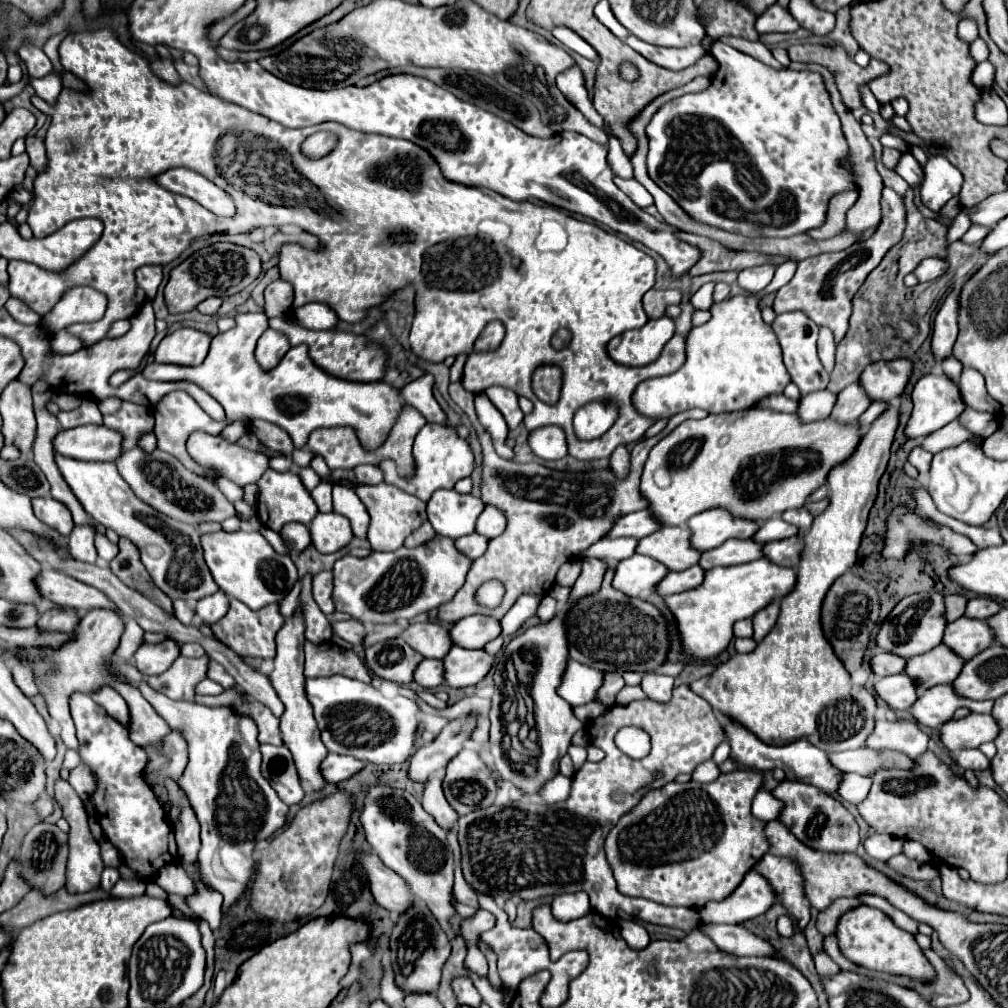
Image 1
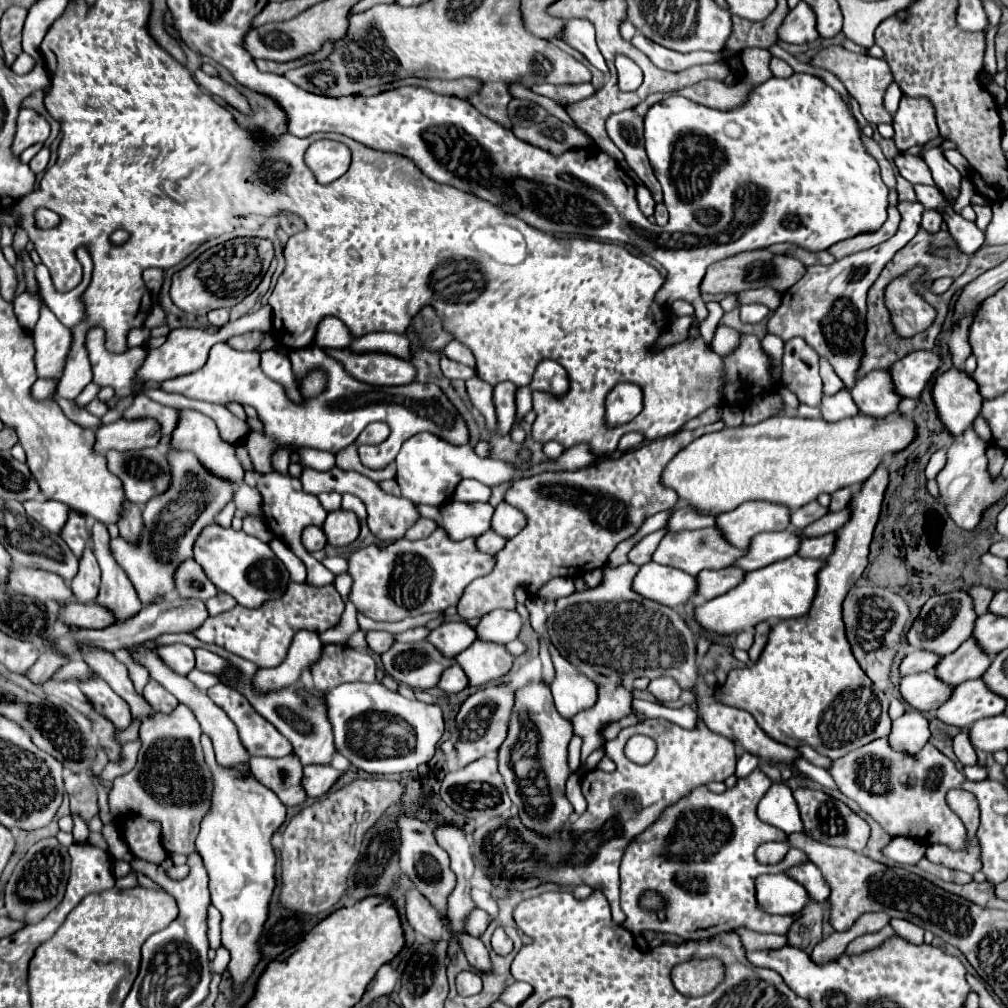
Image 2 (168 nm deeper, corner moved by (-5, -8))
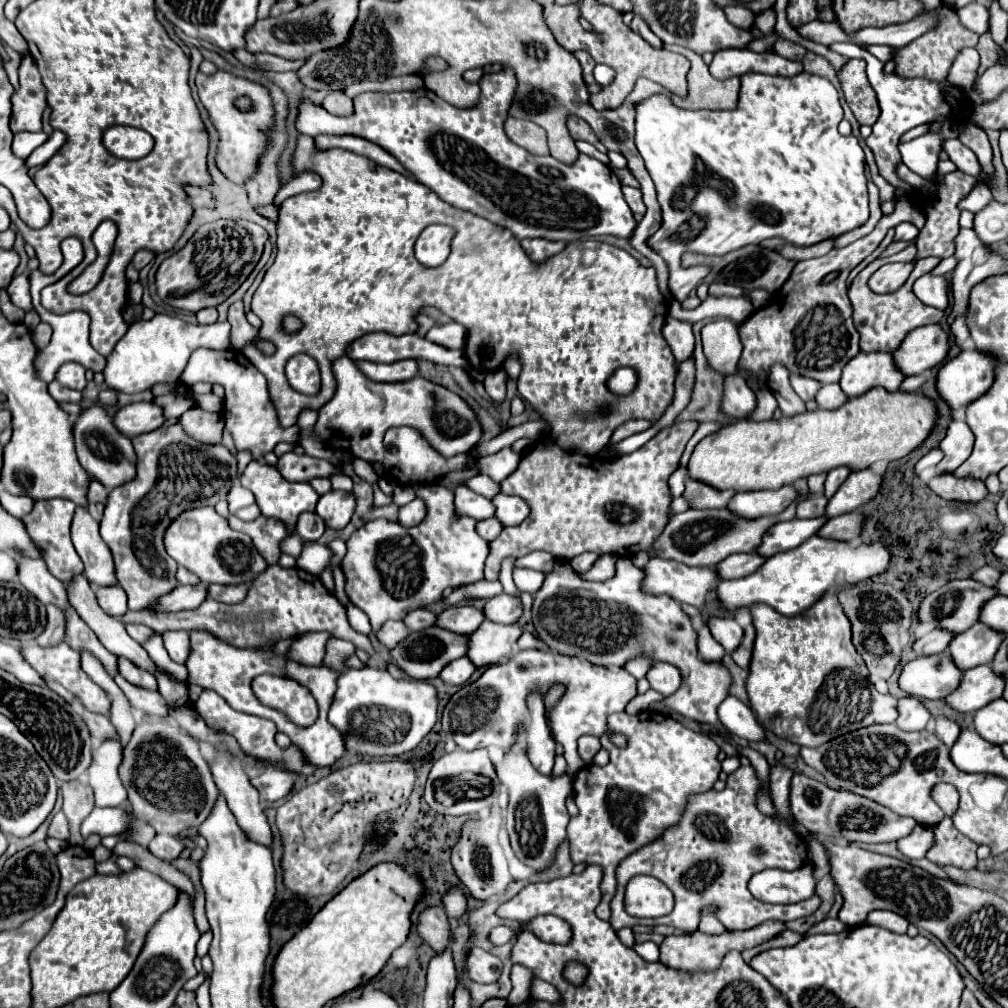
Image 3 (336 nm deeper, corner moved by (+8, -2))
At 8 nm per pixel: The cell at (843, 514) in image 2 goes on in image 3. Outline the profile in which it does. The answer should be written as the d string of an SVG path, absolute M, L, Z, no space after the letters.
M872 469L852 471L850 477L840 485L840 489L834 493L834 497L826 505L824 517L838 517L844 513L850 513L862 505L866 505L880 489L880 475Z

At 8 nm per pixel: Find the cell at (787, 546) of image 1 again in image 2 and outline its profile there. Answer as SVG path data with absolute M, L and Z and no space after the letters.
M827 533L827 535L821 535L821 537L805 539L801 543L799 555L813 557L813 559L827 559L835 549L835 539L837 539L837 533Z

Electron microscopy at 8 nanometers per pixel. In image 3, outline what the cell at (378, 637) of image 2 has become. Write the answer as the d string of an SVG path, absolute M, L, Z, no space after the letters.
M386 621L386 623L380 627L380 631L376 631L374 635L378 637L378 641L380 641L384 647L392 649L392 647L396 647L396 643L400 643L400 641L408 635L408 629L404 627L402 621Z

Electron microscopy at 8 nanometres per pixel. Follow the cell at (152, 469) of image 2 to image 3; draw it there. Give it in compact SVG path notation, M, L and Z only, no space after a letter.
M94 405L76 419L74 441L80 465L84 465L84 469L106 489L120 487L136 477L136 451L132 449L132 441L116 431L116 427L112 425L112 417L104 411L104 407Z

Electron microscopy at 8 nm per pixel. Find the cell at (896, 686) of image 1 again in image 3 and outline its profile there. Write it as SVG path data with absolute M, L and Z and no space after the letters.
M944 651L944 653L932 655L932 657L918 657L918 659L908 661L902 667L898 685L906 695L912 695L918 699L944 699L948 693L952 693L958 687L960 677L962 677L962 671L952 663L948 651Z

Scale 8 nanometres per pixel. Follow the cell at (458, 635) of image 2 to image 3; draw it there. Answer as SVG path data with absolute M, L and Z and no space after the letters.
M458 605L458 607L448 607L442 613L438 613L436 623L442 629L452 629L452 633L472 633L480 623L484 621L482 609L470 607L470 605Z

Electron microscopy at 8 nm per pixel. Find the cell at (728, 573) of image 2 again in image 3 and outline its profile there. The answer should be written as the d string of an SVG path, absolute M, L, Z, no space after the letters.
M736 553L720 561L720 565L716 565L714 569L720 579L738 579L754 573L762 563L764 563L764 557L756 553Z

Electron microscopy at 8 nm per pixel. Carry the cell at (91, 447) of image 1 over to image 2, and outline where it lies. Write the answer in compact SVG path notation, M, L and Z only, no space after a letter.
M119 419L109 425L101 425L97 429L95 451L107 453L109 449L117 451L133 451L155 447L161 439L161 427L155 419Z

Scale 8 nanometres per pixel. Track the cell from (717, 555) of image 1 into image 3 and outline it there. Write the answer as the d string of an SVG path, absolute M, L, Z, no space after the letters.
M824 517L780 521L780 523L772 525L772 529L768 529L768 533L764 533L762 543L756 547L756 555L772 557L772 555L776 555L780 551L794 549L802 541L812 537L824 525L824 521L826 521Z

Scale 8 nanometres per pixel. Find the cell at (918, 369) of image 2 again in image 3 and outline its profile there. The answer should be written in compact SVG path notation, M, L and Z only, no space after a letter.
M924 325L914 329L904 337L900 349L892 353L900 371L910 375L920 375L926 369L938 367L948 353L948 333L940 325Z

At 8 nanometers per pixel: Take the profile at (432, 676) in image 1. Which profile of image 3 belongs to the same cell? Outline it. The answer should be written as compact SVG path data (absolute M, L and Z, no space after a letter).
M460 657L460 659L456 659L456 661L450 661L450 663L442 669L440 679L442 679L444 683L448 683L448 685L464 685L474 671L476 671L476 667L470 663L470 659L468 659L468 657Z

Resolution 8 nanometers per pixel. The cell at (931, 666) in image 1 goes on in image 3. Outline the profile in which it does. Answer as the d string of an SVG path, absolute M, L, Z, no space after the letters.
M976 623L972 629L958 633L952 637L952 645L948 645L948 653L956 667L962 671L972 669L976 665L990 663L994 653L998 651L1004 635L992 631L990 627Z

